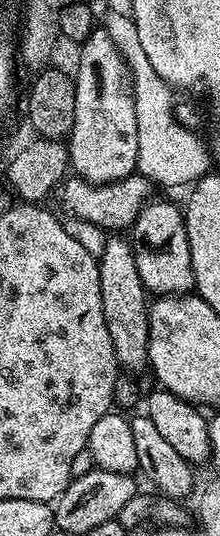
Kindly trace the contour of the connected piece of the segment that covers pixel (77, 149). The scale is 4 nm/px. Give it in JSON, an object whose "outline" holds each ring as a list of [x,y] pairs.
{"outline":[[[93,29],[79,44],[80,60],[76,63],[74,78],[74,125],[68,136],[68,161],[71,170],[88,183],[113,183],[137,170],[138,126],[134,111],[135,97],[132,95],[131,73],[114,41],[103,29]]]}

